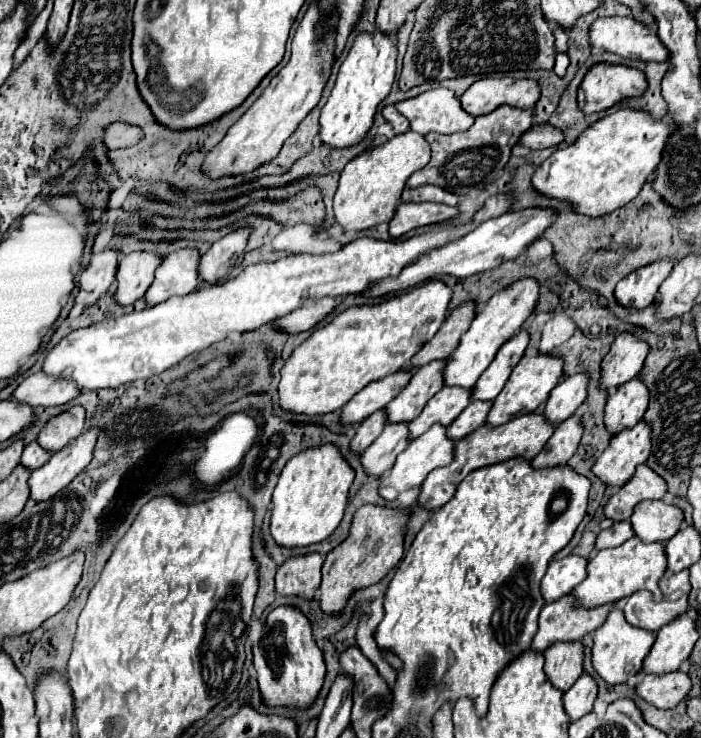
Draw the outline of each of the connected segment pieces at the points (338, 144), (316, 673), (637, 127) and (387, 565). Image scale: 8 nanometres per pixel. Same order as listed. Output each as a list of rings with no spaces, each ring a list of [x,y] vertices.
[[[361,33],[357,35],[347,59],[339,67],[335,87],[329,95],[329,101],[321,109],[319,119],[319,139],[323,145],[331,149],[345,149],[361,143],[375,121],[377,105],[391,93],[391,85],[395,79],[395,59],[397,47],[393,35],[375,35]]]
[[[277,607],[267,615],[263,637],[259,645],[253,647],[253,665],[257,671],[261,701],[267,707],[307,709],[323,687],[323,651],[313,641],[309,619],[293,607]]]
[[[619,109],[593,123],[573,145],[557,149],[545,159],[531,177],[531,187],[545,197],[569,203],[579,215],[603,217],[639,195],[639,189],[659,165],[661,151],[673,129],[665,119],[655,121],[647,113]]]
[[[363,505],[357,509],[349,537],[335,547],[323,563],[323,581],[319,587],[319,605],[325,615],[339,615],[357,589],[365,589],[381,581],[403,557],[403,533],[407,513],[379,505]]]

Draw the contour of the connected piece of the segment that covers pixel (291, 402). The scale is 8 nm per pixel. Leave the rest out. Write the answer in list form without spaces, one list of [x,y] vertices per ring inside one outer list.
[[[429,281],[419,285],[403,295],[391,297],[377,305],[361,305],[351,307],[339,313],[333,321],[323,327],[317,327],[307,341],[303,341],[287,359],[281,369],[279,381],[279,407],[289,413],[303,413],[303,415],[323,415],[341,409],[355,393],[359,393],[365,385],[379,381],[387,375],[397,373],[403,369],[411,357],[439,331],[447,317],[447,307],[451,301],[451,287],[441,281]]]

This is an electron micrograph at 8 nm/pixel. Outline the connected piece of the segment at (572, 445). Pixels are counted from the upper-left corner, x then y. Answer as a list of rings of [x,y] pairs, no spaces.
[[[575,415],[569,417],[567,421],[563,421],[555,427],[551,439],[543,447],[543,451],[531,461],[531,465],[535,469],[567,465],[567,461],[571,459],[573,451],[577,449],[579,441],[581,441],[581,435],[583,435],[581,419],[575,417]]]

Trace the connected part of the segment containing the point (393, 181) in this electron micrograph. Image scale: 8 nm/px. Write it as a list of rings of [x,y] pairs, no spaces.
[[[405,131],[401,135],[395,135],[391,141],[379,145],[379,147],[373,147],[365,153],[361,153],[359,157],[355,157],[353,161],[349,161],[341,173],[341,181],[339,181],[339,189],[335,193],[335,203],[333,203],[333,209],[335,209],[335,219],[337,223],[345,229],[345,231],[365,231],[365,229],[371,229],[379,223],[387,223],[393,219],[395,215],[395,209],[397,209],[397,203],[401,199],[401,193],[405,189],[405,183],[407,179],[417,171],[417,169],[423,169],[431,159],[431,149],[429,149],[429,143],[425,141],[423,135],[415,133],[415,131]]]

